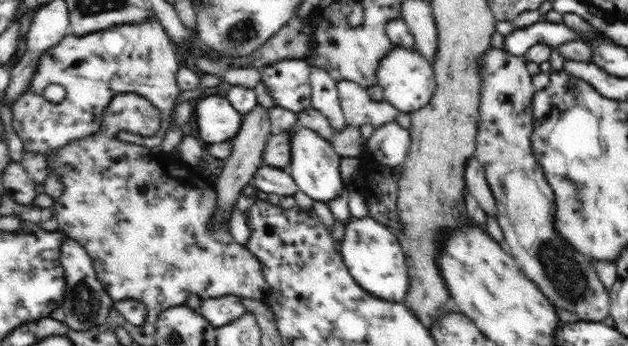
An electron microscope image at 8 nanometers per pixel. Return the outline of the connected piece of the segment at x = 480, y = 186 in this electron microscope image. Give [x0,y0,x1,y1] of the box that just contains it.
[464,156,496,217]

